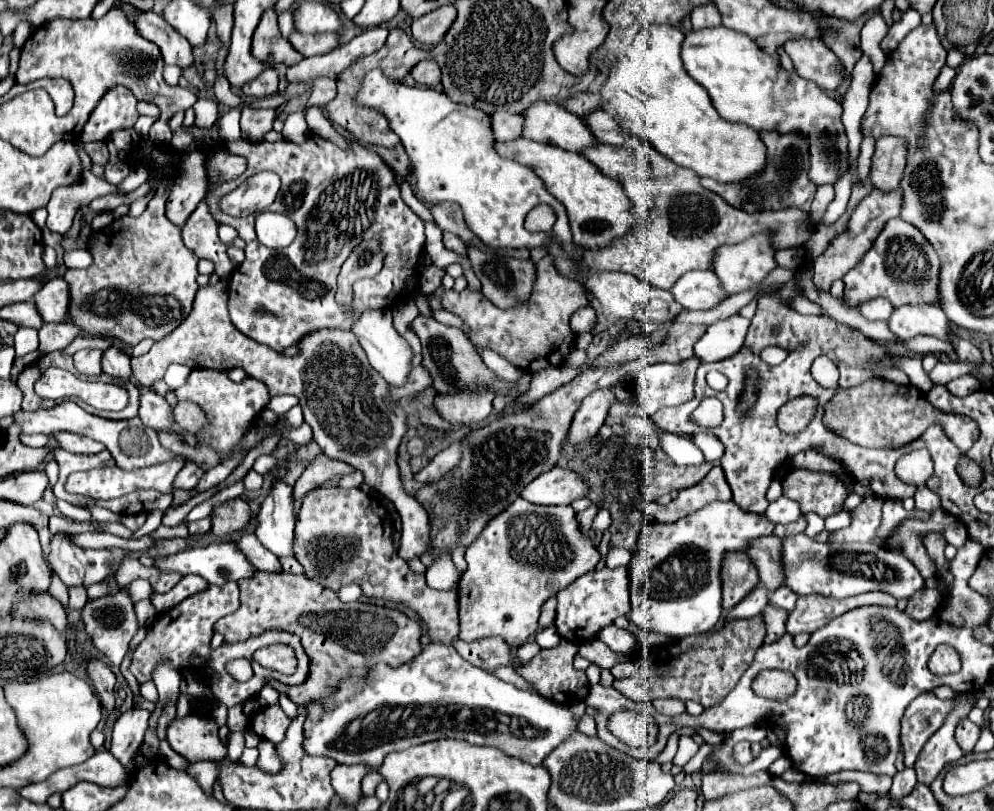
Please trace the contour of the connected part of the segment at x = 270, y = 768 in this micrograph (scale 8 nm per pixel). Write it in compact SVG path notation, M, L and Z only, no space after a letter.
M261 740L257 745L257 751L259 751L259 759L257 759L255 765L265 773L279 773L279 757L277 757L275 744Z

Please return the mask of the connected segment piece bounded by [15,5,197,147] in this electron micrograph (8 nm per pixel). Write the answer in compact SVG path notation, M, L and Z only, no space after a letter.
M117 5L111 7L101 19L53 19L45 27L37 29L21 51L15 79L17 83L25 85L43 77L63 77L73 83L75 107L65 117L61 117L61 139L65 141L79 141L89 113L105 95L105 91L113 85L125 85L137 95L137 99L155 103L161 109L161 115L165 117L165 129L149 131L149 137L161 147L169 145L169 139L173 137L169 119L175 113L193 107L193 103L197 101L197 97L190 90L179 85L167 85L163 81L161 51L155 47L155 43L143 39L137 33L135 23Z

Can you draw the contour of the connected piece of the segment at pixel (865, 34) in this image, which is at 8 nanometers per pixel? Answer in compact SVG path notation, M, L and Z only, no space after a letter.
M877 11L877 13L873 13L873 15L867 19L867 23L865 23L863 31L861 31L861 51L871 57L875 75L881 73L881 67L885 65L885 59L887 59L887 55L885 55L885 53L881 51L881 47L879 47L879 43L881 43L883 37L887 35L887 29L889 29L889 25L885 23L883 15Z

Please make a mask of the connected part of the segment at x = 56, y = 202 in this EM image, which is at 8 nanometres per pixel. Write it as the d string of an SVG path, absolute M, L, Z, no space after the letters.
M79 143L79 155L81 155L81 163L83 163L81 181L75 183L75 185L69 185L69 187L55 189L53 195L51 195L51 201L47 205L49 217L47 217L47 225L45 227L49 231L53 231L53 233L59 233L59 235L65 235L71 229L71 223L73 223L75 213L81 207L89 205L95 197L109 195L109 193L123 195L117 185L111 185L111 183L95 177L89 171L91 169L91 159L83 151L83 145L81 143Z

